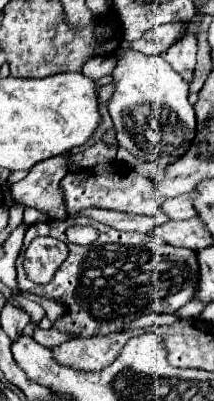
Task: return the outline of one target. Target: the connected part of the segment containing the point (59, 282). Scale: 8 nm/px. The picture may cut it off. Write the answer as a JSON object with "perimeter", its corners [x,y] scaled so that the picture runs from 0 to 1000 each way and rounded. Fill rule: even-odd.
{"perimeter":[[[411,541],[364,546],[234,546],[178,561],[140,561],[112,586],[112,616],[75,646],[75,701],[84,721],[159,731],[178,741],[280,751],[318,766],[299,791],[252,803],[276,825],[355,830],[355,840],[505,835],[523,825],[570,825],[589,805],[673,781],[813,781],[850,761],[907,746],[925,716],[925,651],[916,631],[888,621],[832,621],[804,611],[729,606],[682,581],[542,576],[486,556]],[[364,556],[411,556],[458,576],[458,596],[430,611],[327,611],[327,641],[280,661],[252,701],[224,711],[150,706],[103,666],[121,611],[187,586],[234,586],[308,601],[308,571]]]}

